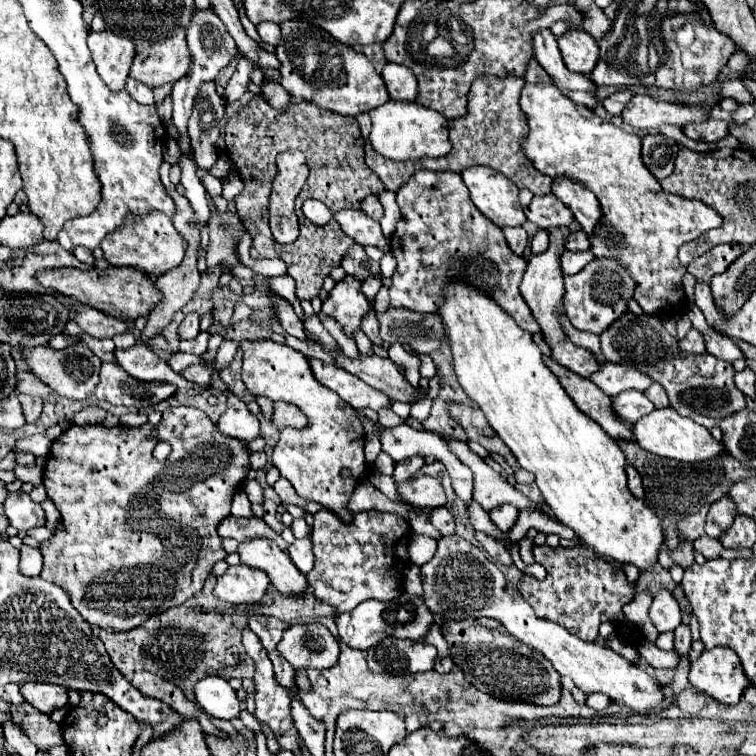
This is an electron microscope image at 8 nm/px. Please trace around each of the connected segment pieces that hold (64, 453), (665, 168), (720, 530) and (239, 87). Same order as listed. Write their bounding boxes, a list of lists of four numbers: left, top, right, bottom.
[[40,407,248,633],[642,135,678,179],[706,497,736,539],[222,57,254,105]]

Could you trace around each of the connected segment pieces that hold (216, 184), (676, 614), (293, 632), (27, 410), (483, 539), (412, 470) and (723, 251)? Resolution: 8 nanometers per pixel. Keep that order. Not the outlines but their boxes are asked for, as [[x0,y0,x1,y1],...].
[[201,173,222,198],[650,587,680,633],[278,623,340,669],[16,393,42,423],[474,531,512,565],[394,457,424,483],[688,243,742,283]]

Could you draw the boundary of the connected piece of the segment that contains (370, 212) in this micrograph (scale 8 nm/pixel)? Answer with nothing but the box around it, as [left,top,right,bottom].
[362,195,384,221]

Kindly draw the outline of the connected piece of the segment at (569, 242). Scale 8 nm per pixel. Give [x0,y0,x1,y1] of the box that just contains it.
[566,229,590,251]

